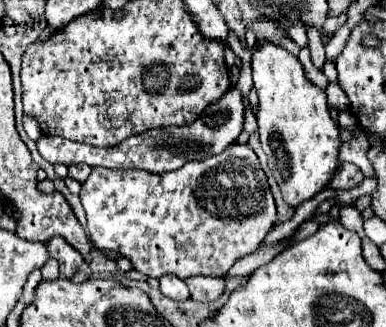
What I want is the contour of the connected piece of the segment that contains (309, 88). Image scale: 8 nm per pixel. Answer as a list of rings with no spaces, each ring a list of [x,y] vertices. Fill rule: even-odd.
[[[269,40],[257,44],[251,56],[251,68],[259,94],[257,122],[261,146],[269,156],[269,168],[279,182],[285,202],[299,206],[303,200],[321,192],[339,166],[339,128],[329,116],[325,90],[307,78],[303,64],[289,50]]]

